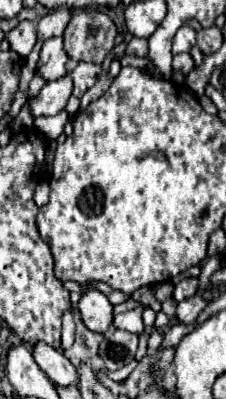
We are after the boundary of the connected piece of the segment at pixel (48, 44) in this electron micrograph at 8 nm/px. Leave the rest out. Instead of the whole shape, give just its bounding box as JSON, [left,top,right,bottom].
[38,37,68,81]

